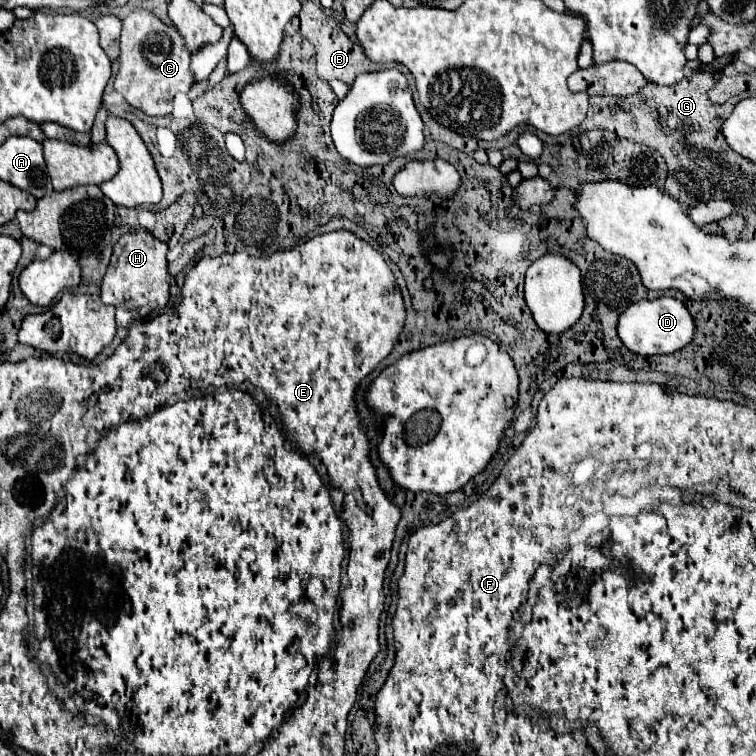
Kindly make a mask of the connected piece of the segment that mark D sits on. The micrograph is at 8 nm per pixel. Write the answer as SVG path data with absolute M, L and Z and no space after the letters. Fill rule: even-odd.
M656 298L656 300L640 300L638 304L630 304L620 314L618 320L618 336L624 346L642 356L658 356L658 354L672 354L694 340L694 320L688 308L674 298Z

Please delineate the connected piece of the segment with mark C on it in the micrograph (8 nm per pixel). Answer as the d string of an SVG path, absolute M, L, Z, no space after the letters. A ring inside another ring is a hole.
M136 8L122 24L120 70L114 88L128 100L128 104L150 116L170 114L172 98L178 92L188 92L194 84L190 80L190 54L182 46L182 36L178 36L174 26L162 24L162 20L146 8Z

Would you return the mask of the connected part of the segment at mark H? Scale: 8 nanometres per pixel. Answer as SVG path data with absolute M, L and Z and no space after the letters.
M134 230L114 244L110 266L102 280L102 304L116 308L118 326L126 328L134 320L146 318L150 312L170 302L170 274L166 262L168 246L154 238L148 230Z

